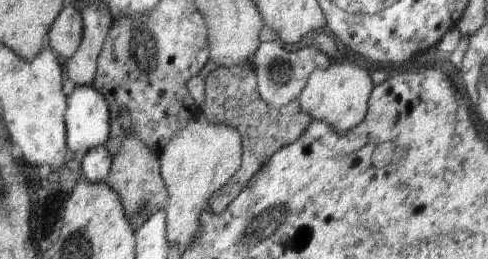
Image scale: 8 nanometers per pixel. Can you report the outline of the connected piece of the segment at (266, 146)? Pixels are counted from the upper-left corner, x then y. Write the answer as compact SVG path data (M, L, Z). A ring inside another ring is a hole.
M251 64L234 66L233 68L217 68L207 75L205 80L205 120L211 124L225 124L235 128L242 142L241 168L235 172L232 180L219 188L209 198L209 210L216 215L222 215L235 197L250 183L261 167L281 148L293 144L311 124L311 116L307 116L299 108L299 99L293 100L287 106L273 108L261 100L258 91L258 80Z

